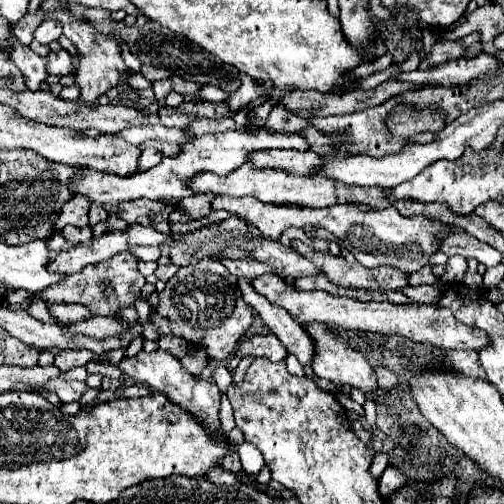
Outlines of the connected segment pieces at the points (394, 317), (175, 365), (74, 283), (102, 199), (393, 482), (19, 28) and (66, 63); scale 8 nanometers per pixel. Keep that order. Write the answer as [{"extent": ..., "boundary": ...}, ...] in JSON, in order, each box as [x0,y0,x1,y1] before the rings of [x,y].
[{"extent":[251,274,485,350],"boundary":[[[263,274],[261,278],[251,280],[251,286],[261,296],[265,296],[271,304],[287,310],[289,316],[301,326],[307,322],[325,322],[325,324],[333,324],[345,330],[399,334],[413,342],[425,342],[425,344],[433,344],[441,348],[455,348],[455,350],[459,348],[479,350],[481,346],[485,346],[485,334],[481,334],[481,330],[475,330],[475,328],[469,328],[467,324],[457,322],[449,308],[441,308],[441,306],[433,308],[433,304],[411,306],[411,304],[391,304],[391,302],[359,302],[347,296],[331,296],[319,290],[301,292],[275,274]]]},{"extent":[117,350,221,430],"boundary":[[[141,350],[137,356],[131,356],[131,358],[125,356],[117,364],[117,368],[123,372],[125,378],[131,378],[131,380],[135,380],[139,384],[155,388],[157,392],[163,392],[173,404],[177,404],[177,406],[185,408],[187,412],[191,412],[193,416],[197,416],[211,430],[221,428],[219,426],[219,400],[221,400],[219,388],[207,382],[207,390],[201,390],[199,386],[203,382],[199,382],[195,376],[191,376],[169,350],[157,350],[157,352],[145,352],[145,350]]]},{"extent":[6,252,146,316],"boundary":[[[129,252],[115,254],[113,258],[99,262],[99,264],[89,264],[85,270],[65,276],[61,282],[41,290],[36,294],[31,294],[25,290],[9,290],[6,301],[9,304],[21,304],[24,301],[33,302],[33,300],[45,300],[49,304],[83,304],[87,306],[93,314],[97,316],[115,316],[119,314],[121,308],[133,306],[135,300],[140,296],[141,288],[145,285],[146,279],[138,271],[138,259],[131,256]]]},{"extent":[73,132,309,206],"boundary":[[[221,132],[221,134],[207,134],[201,138],[195,138],[193,144],[181,148],[181,152],[175,158],[163,158],[161,164],[157,164],[151,170],[137,172],[133,176],[117,176],[107,172],[97,172],[91,168],[77,170],[77,176],[73,176],[73,190],[75,194],[89,194],[93,202],[105,204],[105,206],[117,206],[123,202],[131,202],[137,198],[151,198],[151,200],[181,200],[185,196],[193,196],[191,190],[187,190],[187,180],[197,172],[215,172],[217,176],[227,176],[235,168],[239,168],[247,160],[249,150],[267,150],[267,148],[289,148],[289,150],[307,150],[309,144],[299,134],[245,134],[245,132]]]},{"extent":[379,466,407,496],"boundary":[[[387,466],[385,472],[383,472],[381,478],[379,478],[379,494],[381,494],[381,496],[389,496],[391,490],[399,488],[399,486],[405,484],[405,482],[407,482],[407,478],[405,478],[405,474],[403,474],[399,468]]]},{"extent":[13,14,41,46],"boundary":[[[37,14],[33,16],[23,16],[15,26],[13,26],[13,32],[15,36],[25,42],[25,46],[29,46],[33,42],[33,30],[41,24],[41,18],[37,18]]]},{"extent":[47,50,73,76],"boundary":[[[59,50],[59,52],[51,52],[47,56],[49,64],[47,64],[47,70],[49,74],[59,74],[59,76],[65,76],[73,70],[73,64],[71,64],[71,54],[67,50]]]}]

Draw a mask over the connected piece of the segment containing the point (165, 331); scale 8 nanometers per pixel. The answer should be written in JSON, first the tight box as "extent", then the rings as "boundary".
{"extent":[147,312,171,336],"boundary":[[[153,312],[153,314],[151,314],[151,318],[147,320],[147,324],[155,326],[159,336],[171,336],[171,320],[169,320],[169,318],[165,318],[165,316],[161,316],[161,314]]]}

